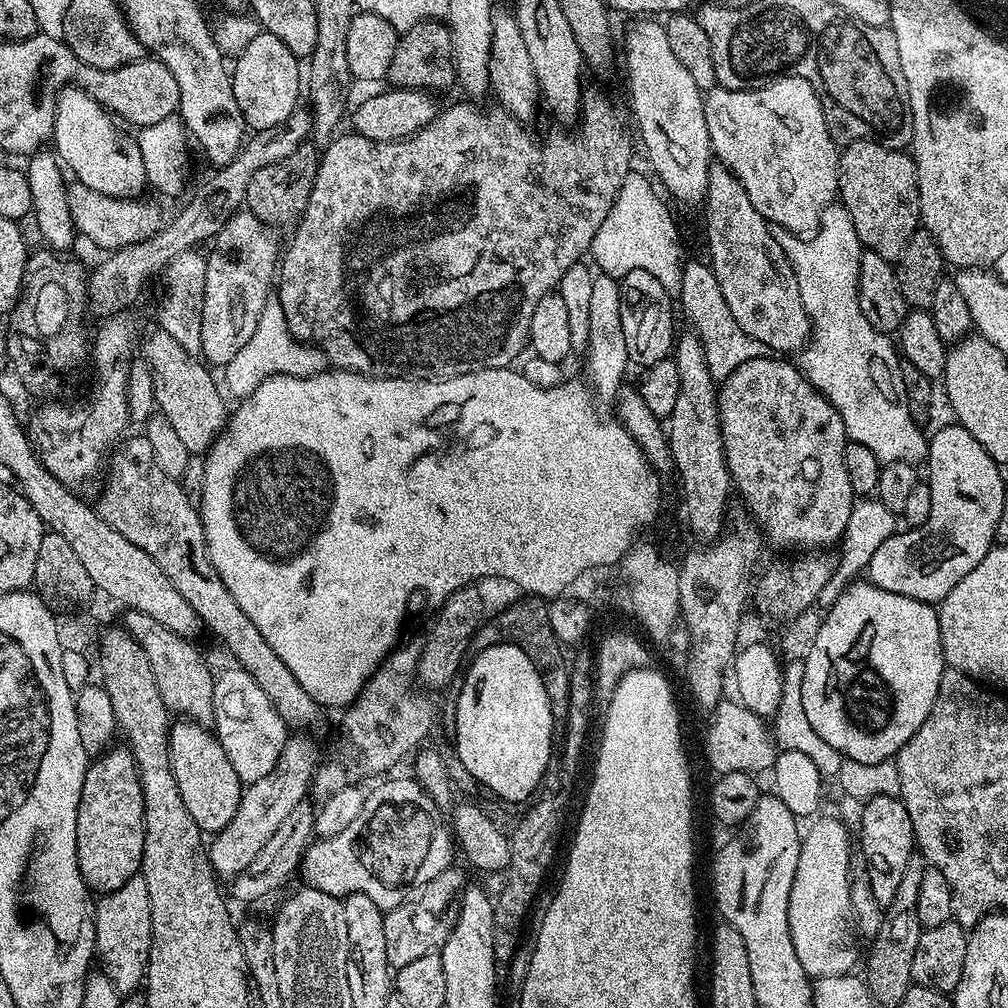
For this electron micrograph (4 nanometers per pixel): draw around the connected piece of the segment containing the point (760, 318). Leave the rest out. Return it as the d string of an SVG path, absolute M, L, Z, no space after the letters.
M713 166L708 175L708 189L702 201L704 208L704 228L708 231L708 256L714 278L718 278L718 286L722 290L722 298L726 298L726 306L730 306L730 314L734 314L734 322L750 334L758 342L762 342L773 353L799 353L808 343L812 335L812 320L806 314L806 306L802 306L802 294L798 290L798 278L778 242L774 242L772 230L767 220L758 210L754 210L754 202L746 194L742 182L730 169Z

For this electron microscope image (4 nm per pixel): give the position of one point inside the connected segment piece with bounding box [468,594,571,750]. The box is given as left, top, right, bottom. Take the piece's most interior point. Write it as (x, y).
(526, 623)

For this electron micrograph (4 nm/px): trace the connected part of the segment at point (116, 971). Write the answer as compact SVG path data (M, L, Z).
M138 874L130 878L123 886L118 886L118 890L103 893L95 901L96 906L96 956L104 965L102 971L106 978L122 994L132 994L136 988L145 983L148 970L148 955L150 954L150 942L152 941L152 919L150 918L150 889L146 886L146 878L143 874Z

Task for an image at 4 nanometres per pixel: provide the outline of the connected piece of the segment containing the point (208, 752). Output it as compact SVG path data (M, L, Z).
M185 719L176 723L171 725L168 741L170 766L174 782L178 782L178 791L182 793L182 802L186 802L186 810L190 810L190 818L198 822L201 832L205 834L221 832L223 828L230 826L230 818L234 818L238 810L242 791L238 774L234 774L234 766L230 766L226 750L222 750L215 735L205 725Z

